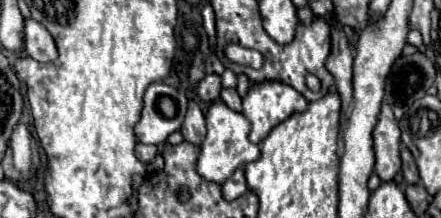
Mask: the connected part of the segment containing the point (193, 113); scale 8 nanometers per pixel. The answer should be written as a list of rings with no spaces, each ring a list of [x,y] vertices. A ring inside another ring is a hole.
[[[190,100],[190,108],[188,108],[188,114],[184,118],[184,124],[182,124],[180,132],[184,134],[184,140],[188,140],[192,144],[200,144],[204,140],[204,134],[206,134],[204,114],[194,100]]]

